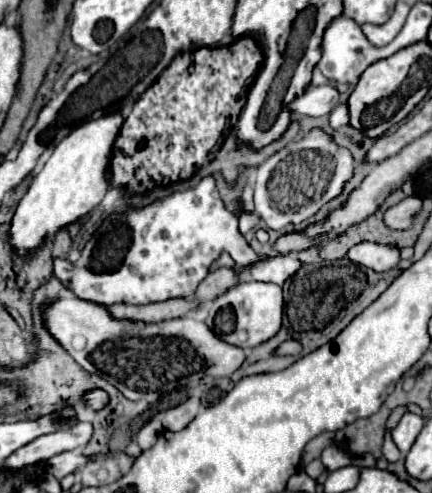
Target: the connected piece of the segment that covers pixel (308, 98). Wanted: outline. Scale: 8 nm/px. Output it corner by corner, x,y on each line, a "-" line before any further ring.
323,85
315,89
307,89
303,95
295,97
289,103
289,111
295,115
307,115
307,117
321,117
329,115
331,109
339,103
339,93
335,87

